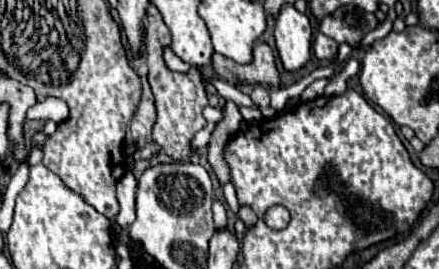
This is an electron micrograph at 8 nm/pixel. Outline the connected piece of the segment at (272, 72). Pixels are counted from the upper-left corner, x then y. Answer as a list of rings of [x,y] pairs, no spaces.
[[[257,43],[253,47],[253,61],[239,65],[233,63],[233,59],[225,59],[225,55],[217,55],[213,53],[213,69],[215,73],[237,85],[237,83],[265,83],[271,87],[279,85],[279,73],[275,67],[275,59],[273,59],[273,51],[267,43]]]

